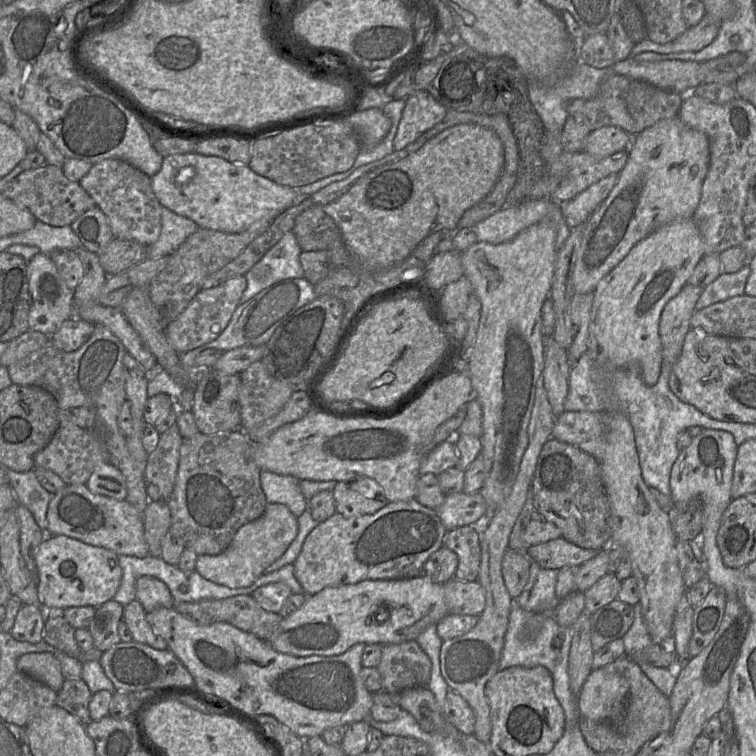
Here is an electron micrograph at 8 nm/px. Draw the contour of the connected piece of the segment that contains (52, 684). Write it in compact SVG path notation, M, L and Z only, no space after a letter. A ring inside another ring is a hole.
M51 653L24 654L18 659L17 670L45 684L55 692L61 689L65 681L59 661Z

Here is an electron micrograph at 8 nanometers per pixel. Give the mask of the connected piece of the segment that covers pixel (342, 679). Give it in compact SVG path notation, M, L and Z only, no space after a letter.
M156 608L146 613L146 619L153 631L166 641L168 649L187 668L200 690L223 697L234 706L255 715L271 715L303 740L322 736L328 728L347 726L369 718L374 693L367 690L361 678L362 654L367 645L365 643L357 643L346 652L335 656L300 657L280 653L268 642L226 622L199 625L174 608Z

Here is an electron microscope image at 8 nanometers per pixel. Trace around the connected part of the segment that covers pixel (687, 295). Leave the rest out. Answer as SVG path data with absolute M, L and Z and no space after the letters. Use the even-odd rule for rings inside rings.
M686 283L663 308L659 323L662 354L672 365L681 354L686 334L691 329L690 320L695 304L702 291L701 287Z

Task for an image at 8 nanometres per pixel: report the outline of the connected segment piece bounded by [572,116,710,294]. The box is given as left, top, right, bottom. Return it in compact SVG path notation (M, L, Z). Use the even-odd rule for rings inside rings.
M678 116L660 120L631 136L628 159L624 168L618 173L616 185L582 225L582 239L572 276L574 292L594 293L600 280L615 268L639 241L661 226L693 218L700 201L709 160L708 137L685 125Z

